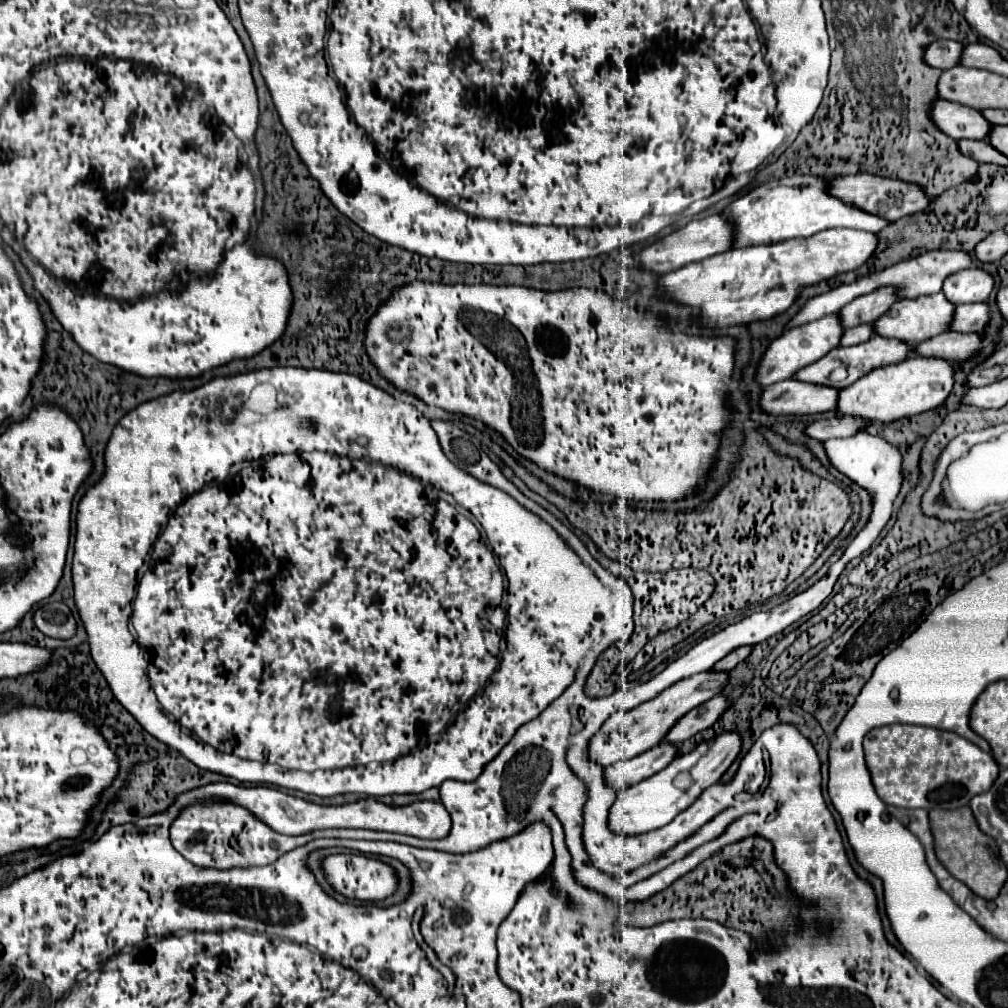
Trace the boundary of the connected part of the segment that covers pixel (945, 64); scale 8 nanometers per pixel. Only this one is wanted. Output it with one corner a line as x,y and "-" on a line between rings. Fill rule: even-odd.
937,41
931,43
925,53
923,53
923,61
929,67
937,67
937,69
951,69
959,63
959,51
963,49
961,43
955,41

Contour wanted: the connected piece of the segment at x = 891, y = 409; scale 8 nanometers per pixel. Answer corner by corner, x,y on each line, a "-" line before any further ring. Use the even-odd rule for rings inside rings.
909,357
901,363
879,367
853,385
839,391
837,411
849,417
863,417
869,421
897,421
901,417
919,415
939,407
953,389
953,367
943,359

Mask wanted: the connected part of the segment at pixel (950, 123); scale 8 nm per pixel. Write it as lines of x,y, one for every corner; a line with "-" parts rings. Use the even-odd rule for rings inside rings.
937,97
929,109
931,121
953,139
987,139
991,123
977,109

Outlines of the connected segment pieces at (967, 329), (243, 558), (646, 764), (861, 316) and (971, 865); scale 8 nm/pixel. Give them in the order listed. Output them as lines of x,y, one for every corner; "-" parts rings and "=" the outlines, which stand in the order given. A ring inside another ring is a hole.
969,303
957,305
955,315
949,323
949,331
957,333
981,333
985,323
989,321
989,307
987,303
=
275,367
275,369
259,369
259,371
251,371
251,373
243,373
243,375
235,375
235,377
223,377
223,379
213,379
213,381
209,381
209,383
205,383
205,385
203,385
203,387
199,387
199,389
195,389
195,391
175,391
175,393
169,393
169,395
161,395
161,397
159,397
159,399
151,399
151,401
147,401
147,403
143,403
143,405
139,405
139,407
135,407
135,409
133,409
133,411
129,411
129,413
127,413
127,415
125,415
125,417
123,417
123,419
121,419
121,421
119,421
119,423
117,423
117,425
115,425
115,431
113,431
113,435
111,435
111,439
109,439
109,443
107,443
107,447
105,447
105,473
103,473
103,479
101,479
101,481
97,481
97,483
95,483
95,485
91,485
91,487
89,487
89,489
87,489
87,493
85,493
85,495
83,495
83,497
81,497
81,501
79,501
79,507
77,507
77,535
75,535
75,539
77,539
77,541
75,541
75,555
73,555
73,569
71,569
71,573
73,573
73,599
75,599
75,605
77,605
77,611
79,611
79,617
81,617
81,621
83,621
83,627
85,627
85,631
87,631
87,641
89,641
89,649
91,649
91,657
93,657
93,661
95,661
95,663
97,663
97,667
99,667
99,671
101,671
101,673
103,673
103,677
105,677
105,679
107,679
107,683
109,683
109,687
111,687
111,691
113,691
113,695
115,695
115,699
117,699
117,701
119,701
119,703
121,703
121,705
123,705
123,707
125,707
125,709
127,709
127,711
129,711
129,713
131,713
131,715
133,715
133,717
135,717
135,719
137,719
137,721
139,721
139,725
141,725
141,727
143,727
143,729
145,729
145,731
147,731
147,733
151,733
151,735
153,735
153,737
155,737
155,739
159,739
159,741
161,741
161,743
165,743
165,745
167,745
167,747
169,747
169,749
173,749
173,751
179,751
179,753
181,753
181,755
183,755
183,757
185,757
185,759
189,759
189,761
191,761
191,763
193,763
193,765
197,765
197,767
201,767
201,769
207,769
207,771
213,771
213,773
219,773
219,775
225,775
225,777
233,777
233,779
237,779
237,781
241,781
241,783
269,783
269,785
277,785
277,787
285,787
285,789
293,789
293,791
301,791
301,793
307,793
307,795
317,795
317,797
333,797
333,795
343,795
343,793
359,793
359,795
369,795
369,797
381,797
381,795
411,795
411,793
423,793
423,791
427,791
427,789
431,789
431,787
439,787
439,785
441,785
441,783
443,783
443,781
447,781
447,779
455,779
455,781
465,781
465,783
467,783
467,781
473,781
473,779
477,779
477,777
479,777
479,773
481,773
481,771
483,771
483,767
485,767
485,765
487,765
487,763
489,763
489,761
491,761
491,759
493,759
493,757
495,757
495,755
497,755
497,753
499,753
499,751
501,751
501,749
503,749
503,747
505,747
505,745
507,745
507,743
509,743
509,741
511,741
511,737
513,737
513,735
515,735
515,731
517,731
517,729
519,729
519,727
521,727
521,725
525,725
525,723
529,723
529,721
533,721
533,719
535,719
535,717
537,717
537,715
539,715
539,713
541,713
541,711
543,711
543,709
547,709
547,707
549,707
549,705
551,705
551,703
553,703
553,701
555,701
555,699
557,699
557,697
559,697
559,695
561,695
561,693
563,693
563,691
565,691
565,689
567,689
567,687
569,687
569,685
571,685
571,683
573,683
573,681
575,681
575,673
577,673
577,667
579,667
579,663
581,663
581,661
583,661
583,657
585,657
585,655
587,655
587,653
589,653
589,651
591,651
591,649
593,649
593,643
595,643
595,639
597,639
597,637
601,637
601,633
603,633
603,623
605,623
605,619
607,619
607,617
609,617
609,611
611,611
611,607
613,607
613,603
611,603
611,591
609,591
609,589
607,589
607,587
605,587
605,585
603,585
603,583
601,583
601,581
599,581
599,579
597,579
597,575
595,575
595,573
593,573
593,571
591,571
591,569
589,569
589,567
587,567
587,565
585,565
585,563
583,563
583,561
581,561
581,559
579,559
579,557
577,557
577,555
575,555
575,551
571,551
571,549
569,549
569,547
567,547
567,543
563,543
563,539
561,539
561,535
559,535
559,533
557,533
557,531
555,531
555,529
553,529
553,527
551,527
551,525
549,525
549,523
545,523
545,521
543,521
543,519
541,519
541,517
539,517
539,515
535,515
535,513
533,513
533,511
529,511
529,509
525,509
525,507
523,507
523,505
519,505
519,503
517,503
517,501
515,501
515,499
513,499
513,497
511,497
511,495
505,495
505,493
503,493
503,491
501,491
501,489
497,489
497,487
493,487
493,485
487,485
487,483
483,483
483,481
479,481
479,479
475,479
475,477
473,477
473,475
469,475
469,473
467,473
467,471
463,471
463,469
459,469
459,467
457,467
457,465
455,465
455,463
453,463
453,461
449,461
449,459
447,459
447,455
443,455
443,449
441,449
441,445
439,445
439,439
437,439
437,433
435,433
435,431
433,431
433,427
431,427
431,423
429,423
429,419
427,419
427,417
425,417
425,415
423,415
423,413
421,413
421,411
419,411
419,409
417,409
417,407
413,407
413,405
411,405
411,403
405,403
405,401
401,401
401,399
397,399
397,397
393,397
393,395
389,395
389,393
387,393
387,391
383,391
383,389
379,389
379,387
375,387
375,385
371,385
371,383
369,383
369,381
363,381
363,379
361,379
361,377
355,377
355,375
349,375
349,373
333,373
333,371
323,371
323,369
299,369
299,367
-
259,383
271,383
271,385
273,385
273,387
275,387
275,389
277,389
277,401
279,401
279,407
277,407
277,409
275,409
275,411
273,411
273,413
269,413
269,415
257,415
257,413
251,413
251,411
241,411
241,407
243,407
243,403
245,403
245,399
247,399
247,397
249,397
249,393
251,393
251,389
253,389
253,387
255,387
255,385
259,385
-
311,435
313,435
313,445
317,445
317,449
315,449
315,451
289,451
289,449
293,449
293,447
295,447
295,441
297,441
297,439
299,439
299,437
301,437
301,443
303,443
303,437
305,437
305,439
307,439
307,437
311,437
-
441,493
449,493
449,495
453,495
453,497
455,497
455,499
457,499
457,503
459,503
459,505
463,505
463,507
465,507
465,509
469,509
469,511
471,511
471,513
473,513
473,515
479,515
479,523
481,523
481,525
483,525
483,531
484,531
484,533
485,533
485,535
486,535
486,538
487,538
487,541
485,541
485,539
483,539
483,535
481,535
481,533
479,533
479,529
477,529
477,525
475,525
475,523
473,523
473,521
471,521
471,519
469,519
469,517
465,517
465,515
461,515
461,513
459,513
459,511
457,511
457,509
455,509
455,507
453,507
453,505
451,505
451,503
447,503
447,501
445,501
445,499
441,499
-
151,543
155,543
155,545
153,545
153,551
151,551
151,559
149,559
149,571
147,571
147,573
145,573
145,575
143,575
143,579
141,579
141,581
139,581
139,587
137,587
137,579
139,579
139,575
141,575
141,571
143,571
143,569
145,569
145,563
147,563
147,551
149,551
149,549
151,549
-
493,553
494,553
494,554
495,554
495,555
497,555
497,557
498,557
498,558
499,558
499,561
500,561
500,565
501,565
501,567
502,567
502,568
503,568
503,569
504,569
504,573
505,573
505,576
506,576
506,578
507,578
507,579
509,579
509,587
507,587
507,591
509,591
509,609
507,609
507,613
509,613
509,625
507,625
507,631
504,631
504,634
505,634
505,635
504,635
504,639
505,639
505,641
506,641
506,643
507,643
507,649
505,649
505,651
503,651
503,655
501,655
501,665
499,665
499,659
497,659
497,655
499,655
499,643
501,643
501,637
503,637
503,629
505,629
505,611
503,611
503,609
501,609
501,597
503,597
503,591
505,591
505,583
503,583
503,571
501,571
501,567
499,567
499,563
497,563
497,559
495,559
495,555
493,555
-
129,615
131,615
131,623
133,623
133,627
135,627
135,631
137,631
137,643
139,643
139,645
137,645
137,643
135,643
135,639
133,639
133,635
131,635
131,633
129,633
129,627
127,627
127,623
129,623
=
659,743
653,749
645,751
643,755
639,755
631,761
621,761
621,763
607,767
603,771
603,779
611,789
623,791
623,789
659,773
661,769
665,769
673,761
675,755
677,755
675,745
=
873,291
871,295
863,295
863,299
855,299
855,303
839,311
841,327
851,329
857,325
873,323
875,319
879,319
879,315
889,311
893,301
895,297
891,295
891,291
=
937,807
929,811
929,823
931,823
931,833
935,839
935,855
939,863
955,879
965,883
975,895
983,899
995,899
1007,879
1007,869
997,855
999,853
997,843
977,827
977,821
971,809
959,807
959,809
947,811

